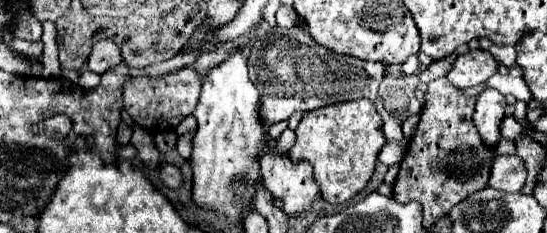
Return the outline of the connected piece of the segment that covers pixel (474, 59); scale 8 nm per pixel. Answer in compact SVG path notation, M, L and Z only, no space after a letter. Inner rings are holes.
M476 49L460 55L446 77L454 87L466 89L488 81L496 71L498 71L496 59L488 51Z

